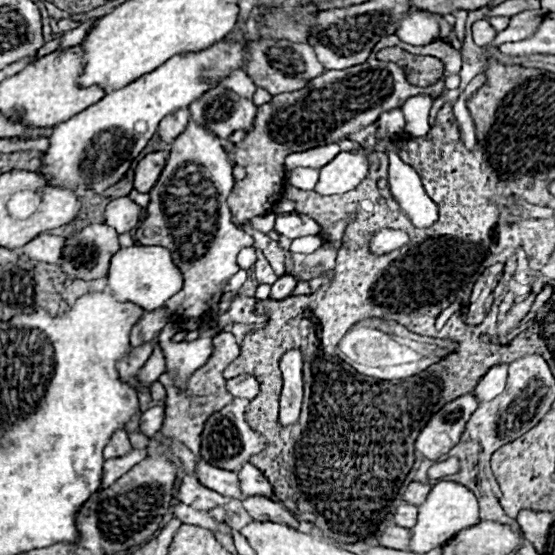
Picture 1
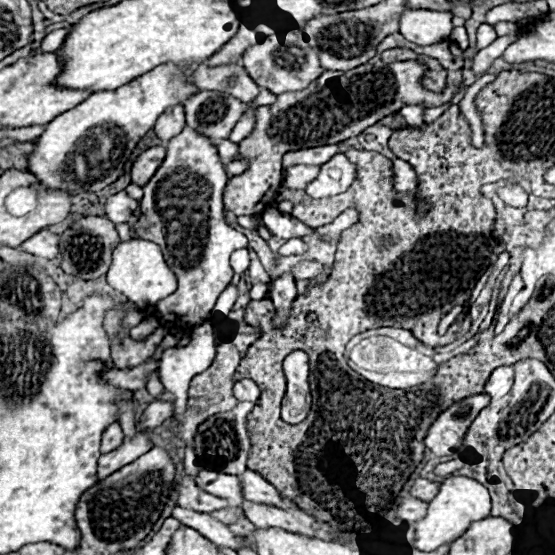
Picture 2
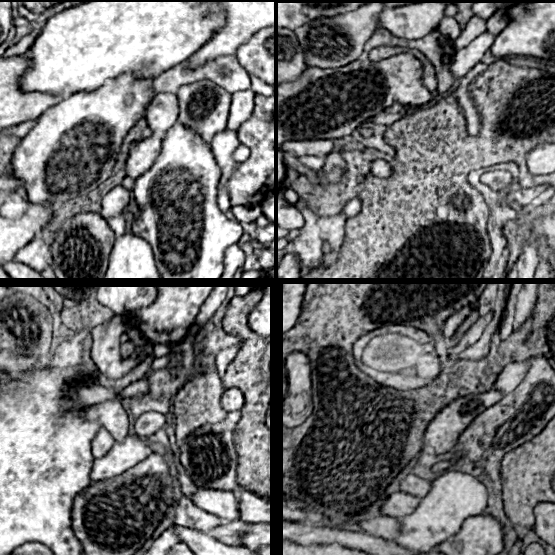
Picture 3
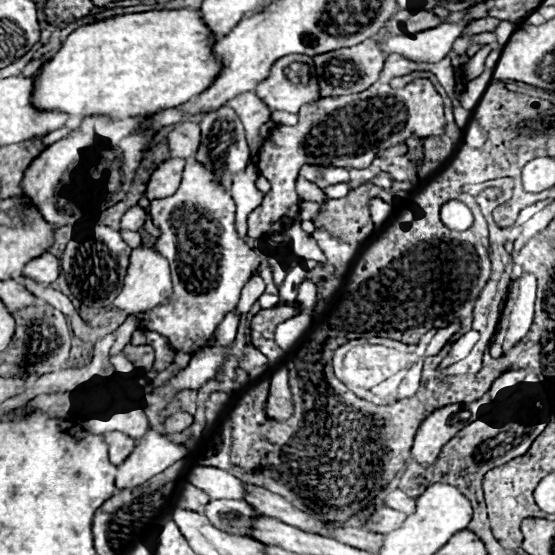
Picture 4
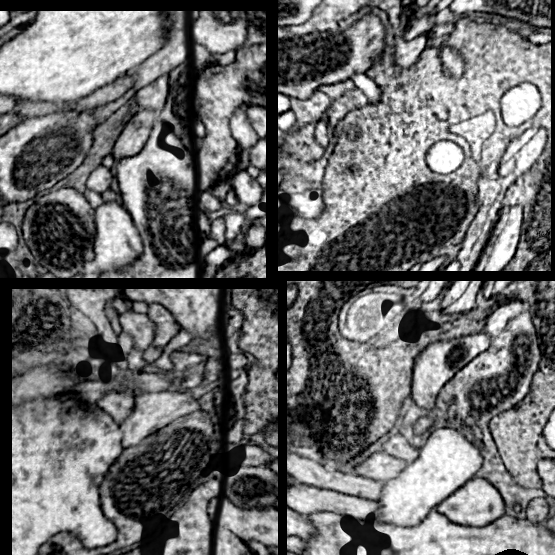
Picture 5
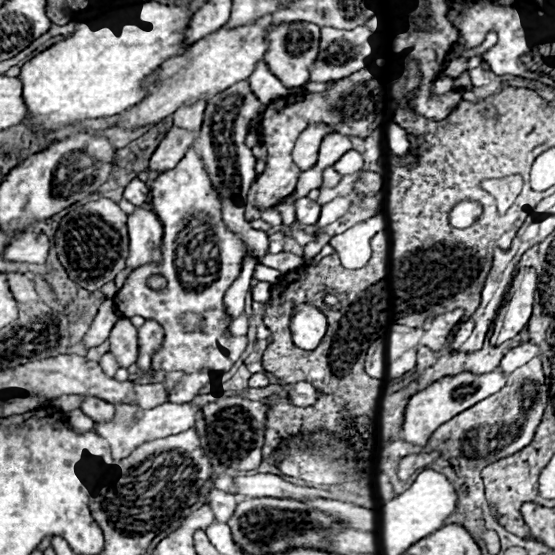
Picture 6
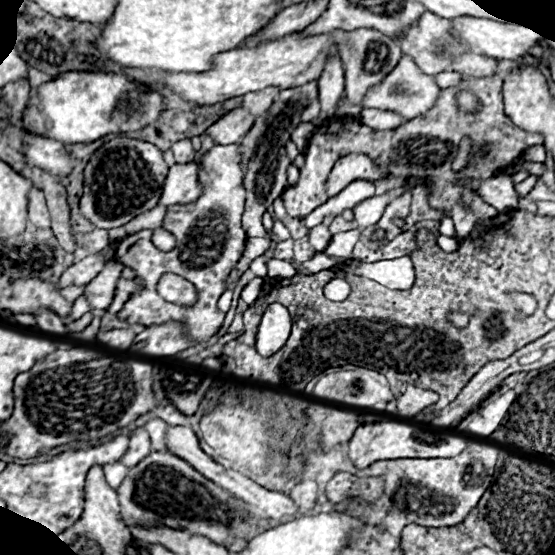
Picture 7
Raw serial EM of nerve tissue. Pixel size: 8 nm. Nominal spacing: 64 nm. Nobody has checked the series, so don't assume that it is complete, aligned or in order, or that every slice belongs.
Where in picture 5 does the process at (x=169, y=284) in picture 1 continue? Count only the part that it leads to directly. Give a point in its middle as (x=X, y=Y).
(x=118, y=243)

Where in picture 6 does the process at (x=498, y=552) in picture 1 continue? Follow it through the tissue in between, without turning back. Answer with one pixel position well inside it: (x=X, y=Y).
(x=451, y=548)

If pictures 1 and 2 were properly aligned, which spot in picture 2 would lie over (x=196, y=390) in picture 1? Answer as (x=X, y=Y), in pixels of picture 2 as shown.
(x=195, y=393)

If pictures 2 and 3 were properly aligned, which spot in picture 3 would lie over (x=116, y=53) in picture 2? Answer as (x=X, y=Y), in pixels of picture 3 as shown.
(x=99, y=47)

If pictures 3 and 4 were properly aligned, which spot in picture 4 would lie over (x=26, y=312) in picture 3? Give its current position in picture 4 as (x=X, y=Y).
(x=42, y=315)

